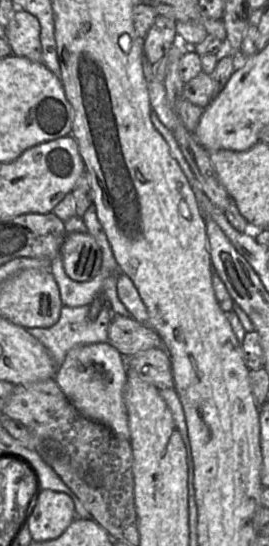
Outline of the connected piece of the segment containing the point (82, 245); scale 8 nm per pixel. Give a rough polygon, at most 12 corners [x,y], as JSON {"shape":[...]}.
{"shape":[[67,233],[60,248],[72,280],[93,279],[102,251],[89,233]]}

